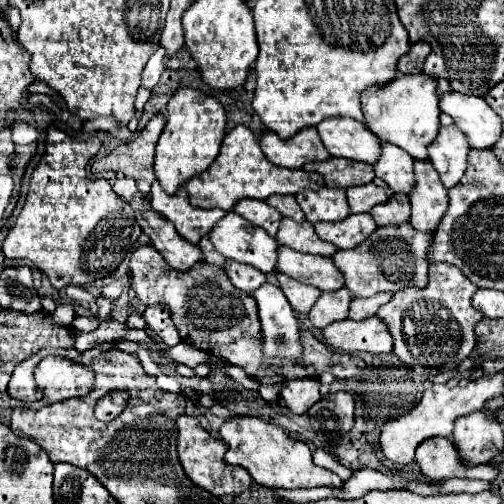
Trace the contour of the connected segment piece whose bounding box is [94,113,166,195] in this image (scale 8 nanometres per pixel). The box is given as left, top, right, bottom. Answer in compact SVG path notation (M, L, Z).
M160 113L154 115L134 141L116 147L108 157L100 159L94 165L94 169L96 171L116 171L116 173L134 177L140 193L148 195L152 181L154 181L154 171L152 171L154 147L164 129L164 123L166 123L164 115Z

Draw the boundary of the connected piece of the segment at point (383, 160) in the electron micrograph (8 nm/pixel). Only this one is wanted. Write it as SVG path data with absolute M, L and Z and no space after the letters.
M382 143L380 163L376 163L374 171L394 195L410 195L416 185L414 159L404 149L392 147L392 143Z

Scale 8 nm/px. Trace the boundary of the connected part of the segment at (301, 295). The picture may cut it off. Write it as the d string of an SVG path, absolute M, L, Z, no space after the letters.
M278 273L276 277L278 277L280 289L284 291L284 295L286 295L286 299L290 301L292 309L306 315L306 313L314 307L314 303L318 301L320 291L316 291L314 287L296 283L292 277L288 277L288 275L284 275L284 273Z

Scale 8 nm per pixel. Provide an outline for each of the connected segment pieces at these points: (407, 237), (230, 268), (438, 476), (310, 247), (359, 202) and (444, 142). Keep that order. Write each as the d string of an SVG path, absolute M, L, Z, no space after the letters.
M410 223L400 227L380 227L360 247L352 251L338 251L332 259L344 273L346 287L356 297L372 297L380 291L396 293L404 287L426 287L430 263L424 255L428 253L428 243L432 243L432 235L412 229Z
M226 261L224 265L232 285L244 293L254 293L264 281L266 281L266 275L262 271L256 271L256 267L252 265L242 265L238 261Z
M426 439L416 449L416 463L430 481L444 481L452 477L474 477L494 481L498 471L490 463L482 467L468 467L460 461L456 447L450 439Z
M282 219L280 221L280 229L276 235L280 245L286 245L294 251L300 253L312 253L312 255L322 255L322 257L332 257L338 247L332 243L324 243L316 231L314 225L304 221L304 223L296 223L294 219Z
M368 183L368 187L350 187L346 193L352 213L368 213L374 205L388 203L390 199L390 193L374 183Z
M456 125L440 129L436 143L430 147L430 161L446 189L454 187L462 179L468 167L468 151L468 139Z

